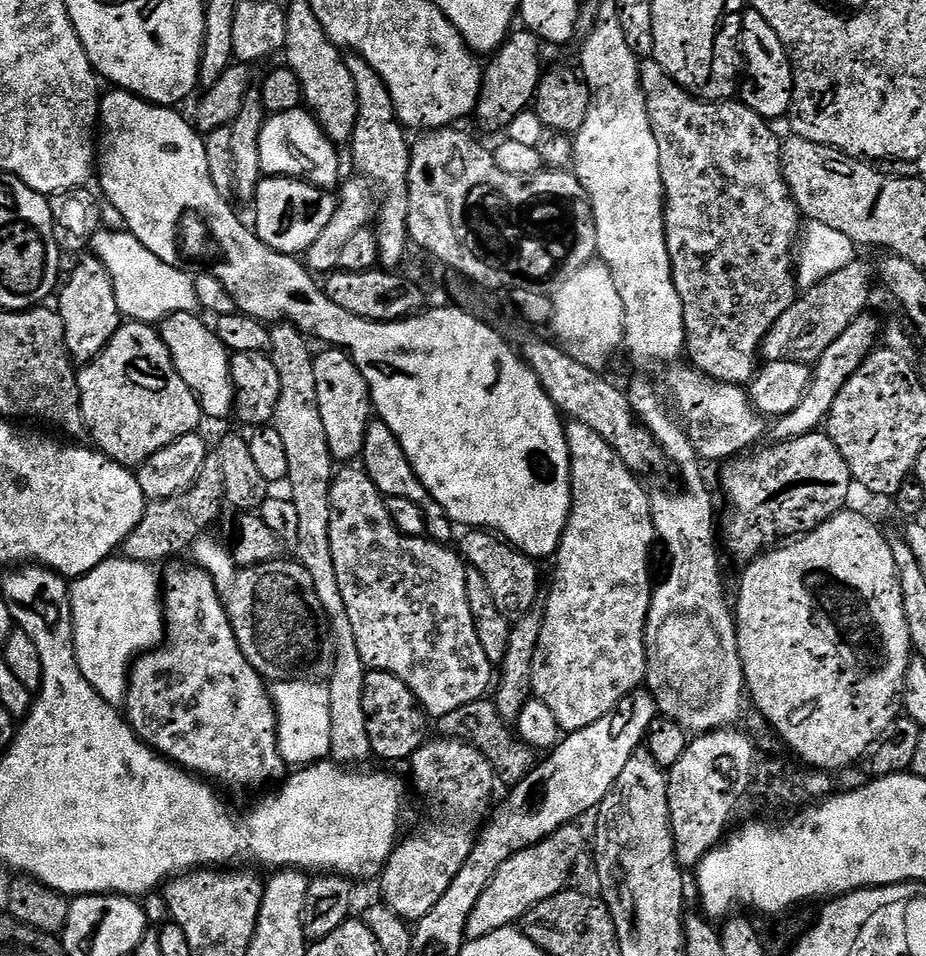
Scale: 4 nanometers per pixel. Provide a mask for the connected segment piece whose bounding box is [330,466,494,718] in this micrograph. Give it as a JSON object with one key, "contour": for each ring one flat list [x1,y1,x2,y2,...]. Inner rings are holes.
{"contour":[[352,466,349,472,335,473,332,481,332,489,330,490,330,551,334,554,334,571,338,574,338,586,342,589,342,602,346,602,346,614,350,618,350,626,354,626,354,638,358,646,358,654,362,654,362,662,369,669,378,672,389,672,398,678,402,678,402,682,406,682,406,686,410,686,410,690,416,695,416,700,420,703,420,707,424,709,429,717,439,718,450,714,454,710,458,710,458,706,470,706,470,702,475,700,483,700,489,695,490,689,494,684,494,665,490,662,490,658,486,658,486,650,482,650,482,642,478,642,478,630,474,626,474,616,470,614,470,602,466,598,466,578,468,577,468,568,465,561,462,559,459,551,453,550,449,545,437,544,434,540,429,540,424,536,403,536,394,526,394,522,390,518,390,514,384,505,385,497,381,496,380,492,374,486,374,482,370,482,370,478,359,467]]}

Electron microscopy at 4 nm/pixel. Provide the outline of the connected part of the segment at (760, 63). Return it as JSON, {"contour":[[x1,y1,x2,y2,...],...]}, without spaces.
{"contour":[[751,10,740,17,739,47,742,49,742,60,748,63,748,76,752,79,749,88,741,87,739,99,754,114,763,120,776,122,779,116,787,117,792,106,792,64,788,60,788,52,782,46,782,38,774,34,774,26,762,18,762,14]]}

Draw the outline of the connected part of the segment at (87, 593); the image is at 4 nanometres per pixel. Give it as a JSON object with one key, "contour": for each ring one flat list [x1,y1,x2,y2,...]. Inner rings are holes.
{"contour":[[109,558,70,584,78,666,86,682,117,706,123,705,128,693,132,661,160,647,166,636,162,580,156,571,143,560]]}

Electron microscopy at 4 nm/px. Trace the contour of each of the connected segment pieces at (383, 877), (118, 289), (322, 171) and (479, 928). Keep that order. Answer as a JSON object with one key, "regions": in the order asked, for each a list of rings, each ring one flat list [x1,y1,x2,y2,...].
{"regions":[[[429,739,410,758,412,784,428,803,433,824,426,825,413,836,405,835,378,877,380,892,384,895,382,902,409,922,422,919,438,906,438,898,446,894,450,882,454,882,458,870,462,870,462,862,470,858,474,843,472,819,483,814,492,796,492,787,498,784,492,763,473,744,435,739]],[[101,230,92,239,90,248,102,262,102,266,106,266,106,270,114,282,114,294,118,298,118,310,121,317,132,322,155,325,168,316,179,312,195,313,200,308,195,279,191,275,188,277,189,273,185,269,175,268,162,262,162,258,158,258,158,254,150,254,150,250,146,250,146,246,142,246,142,242,138,242,138,238,134,238,131,232,127,230,122,232]],[[303,107,286,114,269,115,262,126,258,142,258,158,262,158,261,173,265,177,287,176,307,180,317,188,332,190,341,183,340,160,336,157,337,145,322,130,316,117]],[[579,823,568,824,557,832,545,838,540,844,522,850,511,856,494,874,494,878,482,890,482,898,478,898,470,920,466,922,466,937,468,940,486,938,486,934,494,934,494,930,515,925,523,921,527,912,538,902,546,902,554,894,565,891,568,875,576,864,576,859,584,852,584,832]]]}

